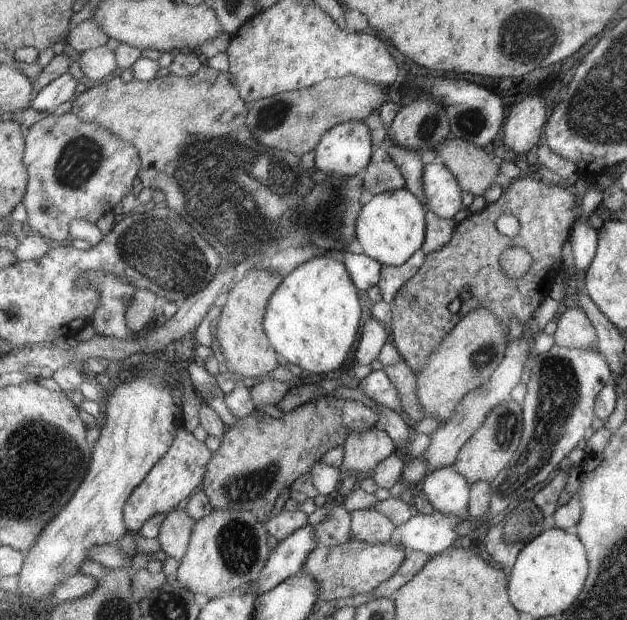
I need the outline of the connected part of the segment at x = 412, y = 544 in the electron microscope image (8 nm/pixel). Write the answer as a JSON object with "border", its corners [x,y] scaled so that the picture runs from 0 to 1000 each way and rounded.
{"border":[[[663,826],[657,839],[632,855],[625,877],[635,877],[648,890],[695,897],[718,887],[721,877],[734,868],[727,858],[734,842],[737,835],[715,832],[708,826],[692,826],[686,832]]]}

